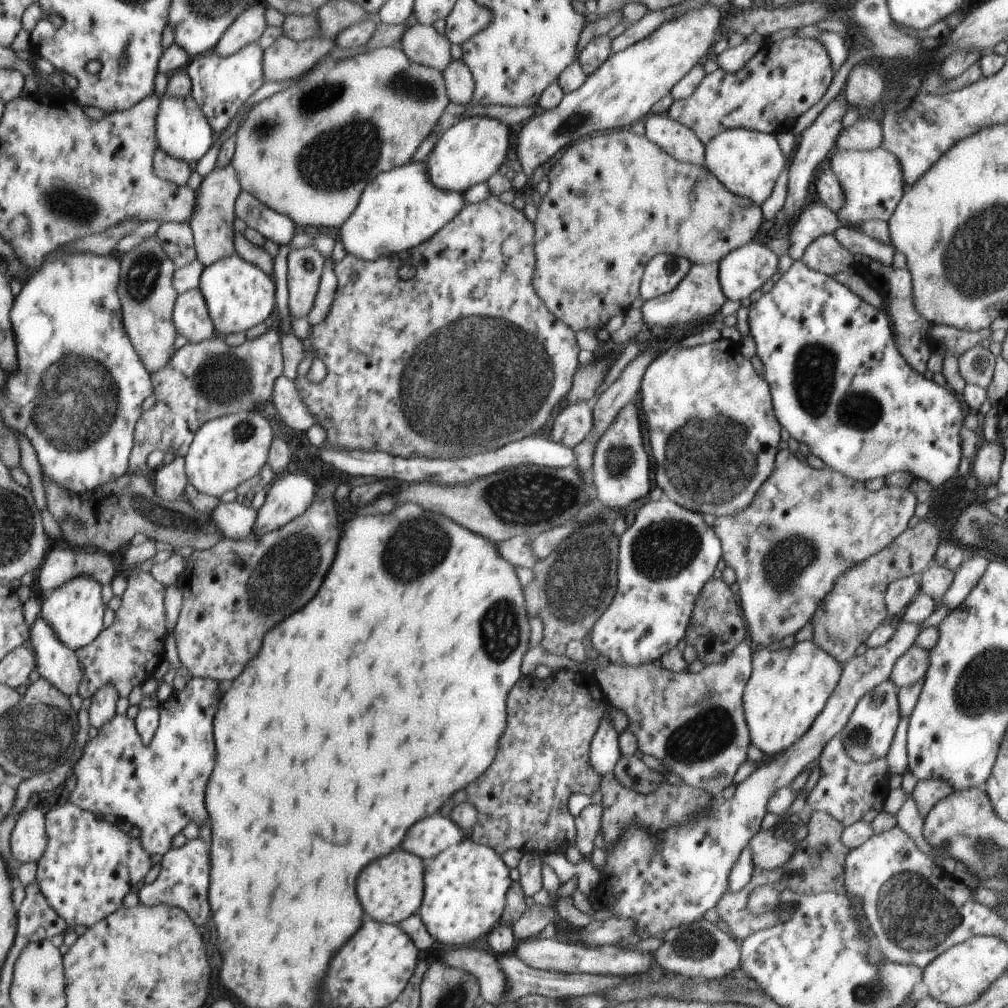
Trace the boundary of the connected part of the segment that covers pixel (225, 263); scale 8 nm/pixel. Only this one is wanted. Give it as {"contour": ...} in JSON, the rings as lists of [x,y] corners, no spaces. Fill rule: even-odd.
{"contour":[[[238,254],[204,268],[198,288],[208,302],[209,316],[213,320],[217,335],[246,333],[252,327],[268,320],[277,306],[275,280]]]}

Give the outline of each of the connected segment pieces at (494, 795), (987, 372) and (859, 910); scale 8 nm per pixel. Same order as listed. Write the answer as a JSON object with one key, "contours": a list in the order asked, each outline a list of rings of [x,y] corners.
{"contours":[[[[560,669],[559,671],[552,674],[552,678],[546,678],[532,684],[532,686],[522,686],[520,688],[520,682],[517,683],[510,691],[507,697],[507,722],[504,733],[498,742],[497,754],[494,761],[488,769],[471,784],[468,784],[464,788],[464,800],[471,803],[477,811],[477,822],[473,827],[472,832],[468,836],[469,840],[473,840],[474,843],[482,844],[492,848],[500,857],[510,849],[516,849],[524,853],[566,853],[568,848],[575,846],[576,839],[576,828],[575,818],[569,813],[567,808],[568,798],[572,793],[580,792],[588,796],[592,796],[600,788],[600,777],[590,766],[589,766],[589,749],[594,737],[594,734],[598,731],[600,724],[607,719],[614,731],[618,733],[625,732],[629,729],[629,719],[621,709],[615,708],[610,704],[604,695],[602,688],[597,684],[597,681],[593,678],[592,674],[586,674],[584,672],[574,672],[574,670]]],[[[978,344],[958,357],[959,374],[966,384],[986,389],[993,379],[996,357]]],[[[814,811],[812,817],[808,823],[808,836],[805,838],[800,837],[800,842],[797,844],[797,848],[791,857],[791,860],[786,865],[782,866],[786,876],[781,882],[778,882],[780,891],[784,889],[790,889],[799,895],[816,895],[819,893],[834,892],[837,894],[845,895],[851,903],[857,926],[859,927],[859,934],[862,937],[866,937],[869,934],[869,922],[865,916],[863,901],[847,892],[845,888],[845,861],[849,856],[852,849],[848,849],[842,842],[841,837],[845,827],[836,818],[830,816],[830,814]]]]}

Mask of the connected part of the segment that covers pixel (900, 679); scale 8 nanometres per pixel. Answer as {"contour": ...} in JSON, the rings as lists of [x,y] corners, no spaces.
{"contour":[[[913,645],[903,656],[898,658],[888,680],[898,690],[913,686],[917,681],[925,678],[928,662],[928,651]]]}

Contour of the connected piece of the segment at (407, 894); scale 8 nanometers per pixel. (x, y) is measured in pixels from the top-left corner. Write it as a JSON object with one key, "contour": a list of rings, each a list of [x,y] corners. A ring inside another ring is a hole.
{"contour":[[[396,850],[374,864],[366,866],[358,876],[358,900],[364,912],[374,921],[400,925],[422,907],[425,890],[425,864],[422,858]]]}

